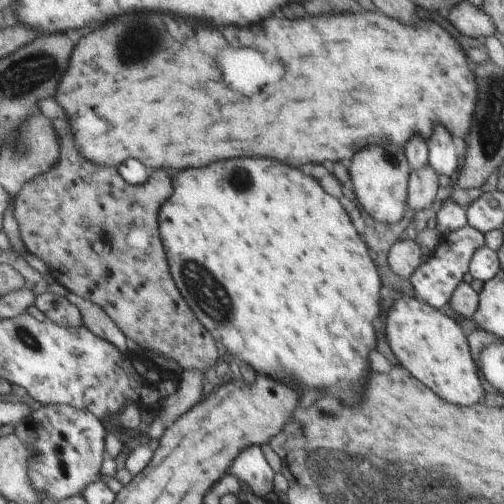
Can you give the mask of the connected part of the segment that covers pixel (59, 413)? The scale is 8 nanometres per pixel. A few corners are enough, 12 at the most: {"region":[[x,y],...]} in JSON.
{"region":[[66,403],[36,405],[13,434],[37,447],[41,498],[98,480],[106,428]]}

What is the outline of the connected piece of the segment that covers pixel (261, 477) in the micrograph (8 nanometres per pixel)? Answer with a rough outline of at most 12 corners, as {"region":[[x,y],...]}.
{"region":[[256,445],[228,473],[247,483],[256,501],[275,492],[275,473]]}

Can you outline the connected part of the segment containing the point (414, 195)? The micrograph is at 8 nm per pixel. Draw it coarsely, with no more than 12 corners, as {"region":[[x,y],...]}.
{"region":[[426,163],[409,174],[407,206],[430,207],[438,173]]}

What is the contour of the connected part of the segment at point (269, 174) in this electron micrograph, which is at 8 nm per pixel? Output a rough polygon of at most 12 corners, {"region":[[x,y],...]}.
{"region":[[272,158],[176,174],[178,290],[258,374],[354,402],[380,276]]}

